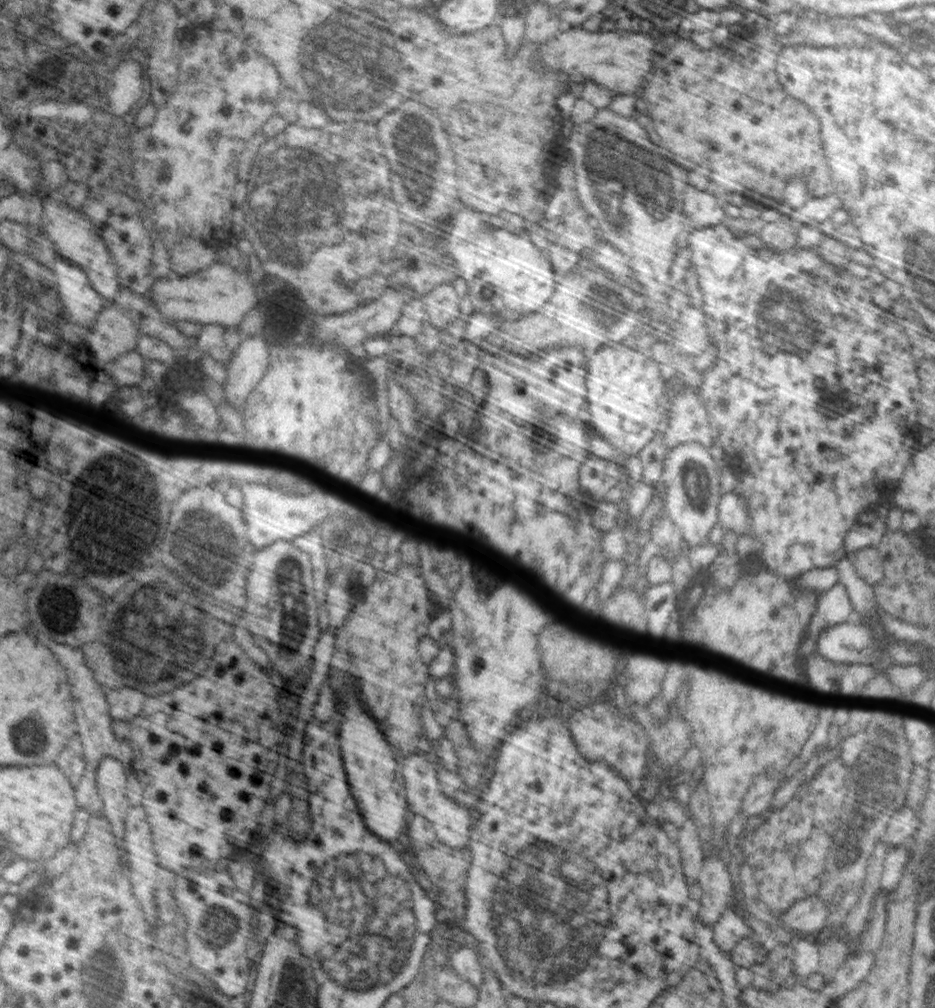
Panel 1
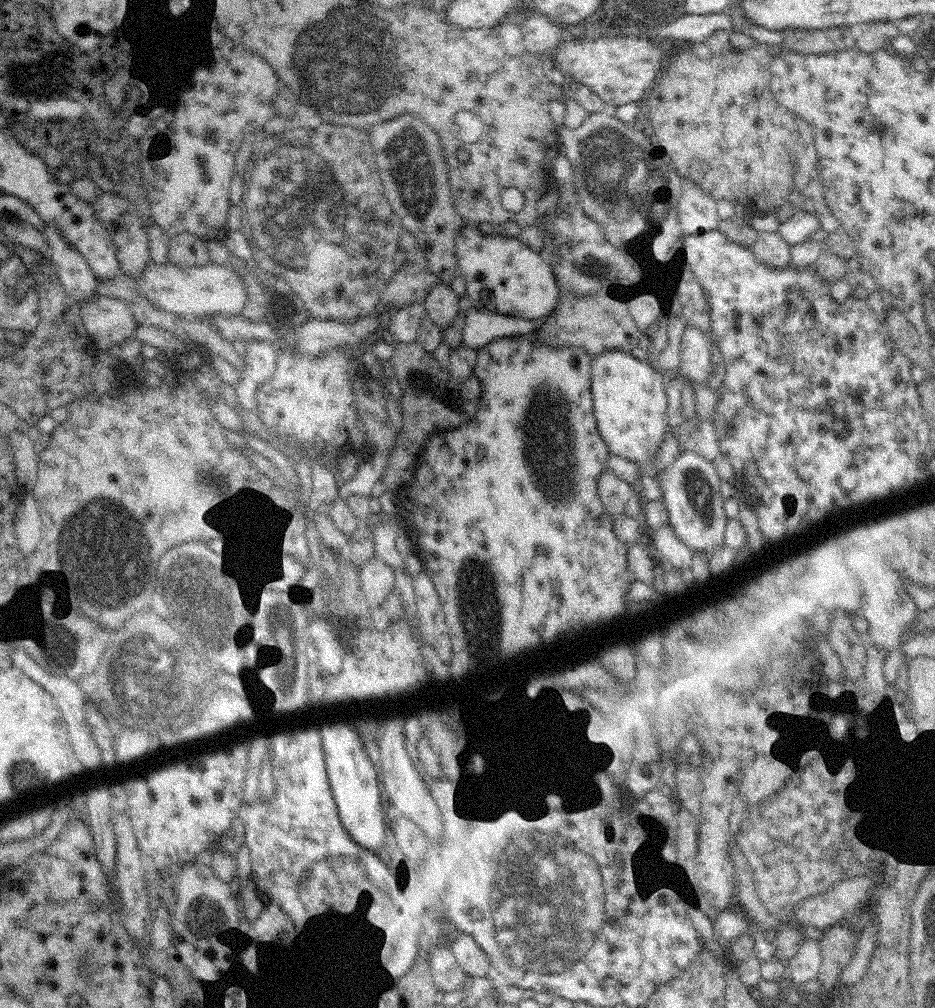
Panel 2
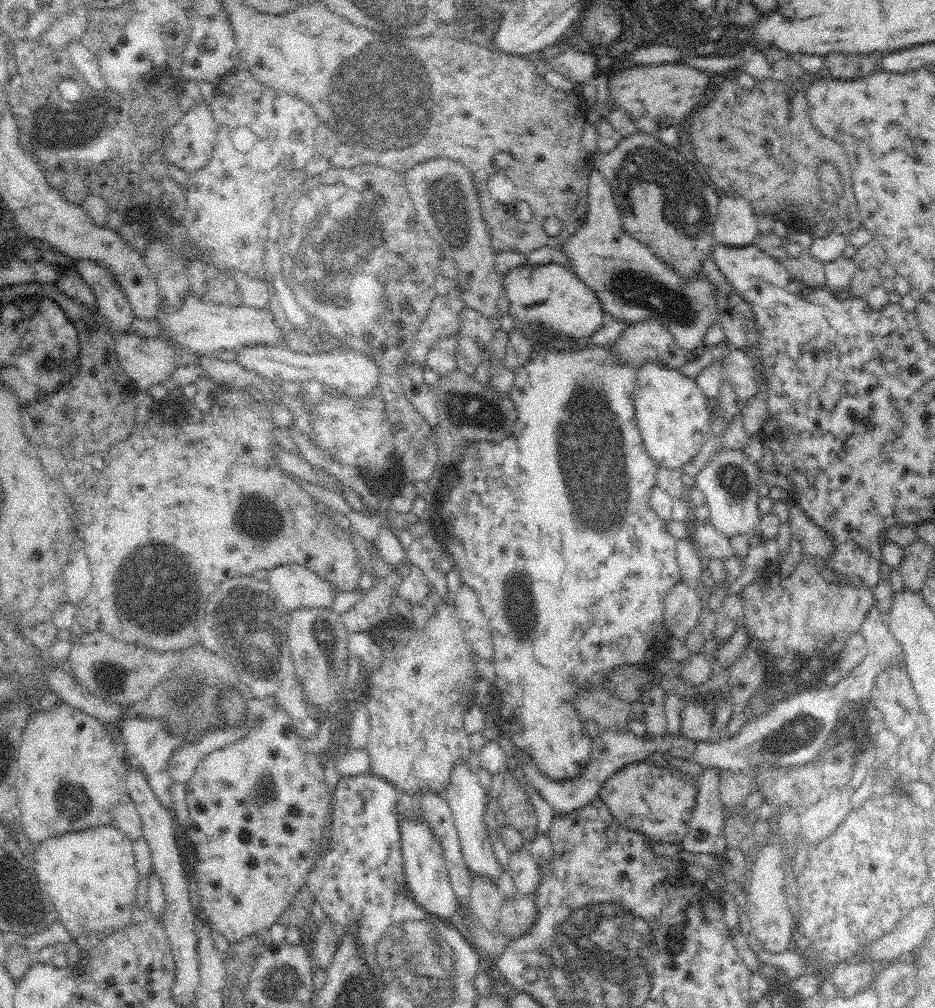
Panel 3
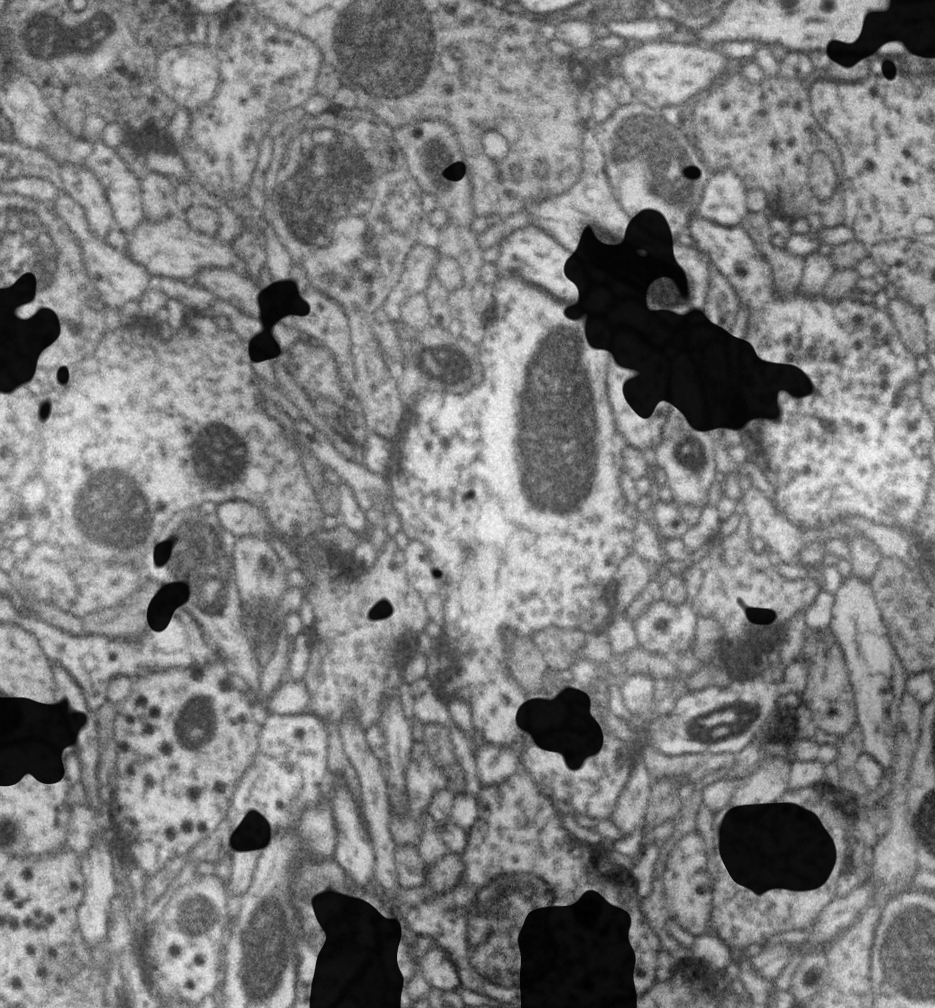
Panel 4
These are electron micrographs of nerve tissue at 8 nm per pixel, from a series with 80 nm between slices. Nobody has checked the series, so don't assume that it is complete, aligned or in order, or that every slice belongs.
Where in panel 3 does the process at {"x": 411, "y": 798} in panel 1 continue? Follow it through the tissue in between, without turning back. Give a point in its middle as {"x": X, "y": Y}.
{"x": 467, "y": 798}

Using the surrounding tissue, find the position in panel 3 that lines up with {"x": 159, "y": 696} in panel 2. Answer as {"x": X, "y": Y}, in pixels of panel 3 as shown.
{"x": 208, "y": 718}

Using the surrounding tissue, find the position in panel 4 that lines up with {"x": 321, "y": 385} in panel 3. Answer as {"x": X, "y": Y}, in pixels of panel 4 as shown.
{"x": 295, "y": 326}

